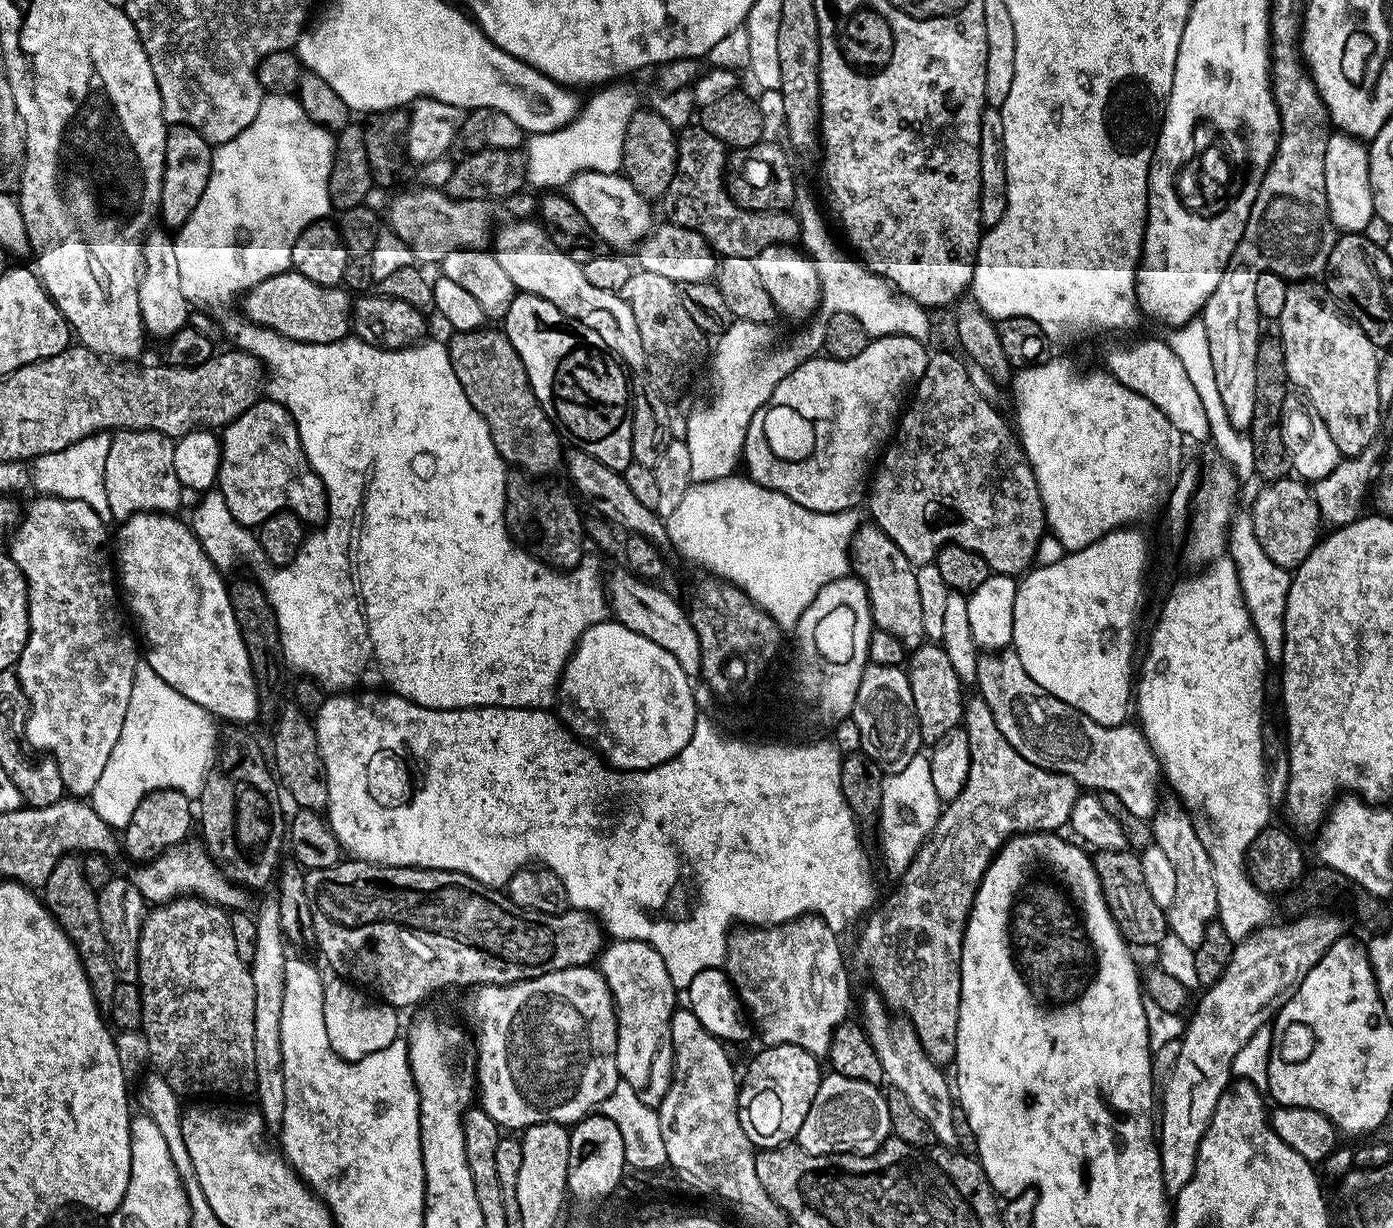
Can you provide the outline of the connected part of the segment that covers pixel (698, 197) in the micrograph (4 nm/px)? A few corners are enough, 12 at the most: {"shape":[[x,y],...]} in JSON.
{"shape":[[689,126],[662,197],[667,223],[721,257],[795,245],[791,211],[752,212],[726,187],[725,144]]}

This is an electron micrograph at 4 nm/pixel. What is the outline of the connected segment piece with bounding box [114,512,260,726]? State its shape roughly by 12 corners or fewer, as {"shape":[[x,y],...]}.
{"shape":[[119,525],[143,659],[217,721],[260,712],[228,584],[191,527]]}

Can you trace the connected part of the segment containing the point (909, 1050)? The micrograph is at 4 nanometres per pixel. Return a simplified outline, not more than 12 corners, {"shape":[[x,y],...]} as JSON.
{"shape":[[879,992],[860,1008],[885,1081],[955,1145],[954,1088]]}

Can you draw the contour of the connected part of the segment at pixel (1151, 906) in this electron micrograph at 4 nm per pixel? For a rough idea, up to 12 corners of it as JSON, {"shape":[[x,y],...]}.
{"shape":[[1101,852],[1096,873],[1124,939],[1155,949],[1169,935],[1139,855]]}

